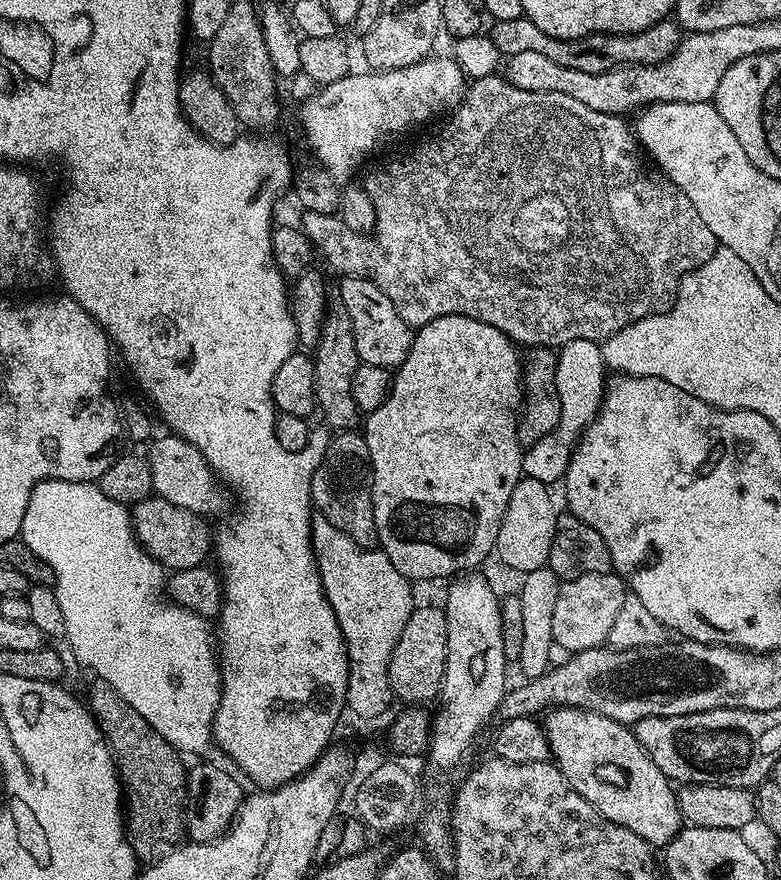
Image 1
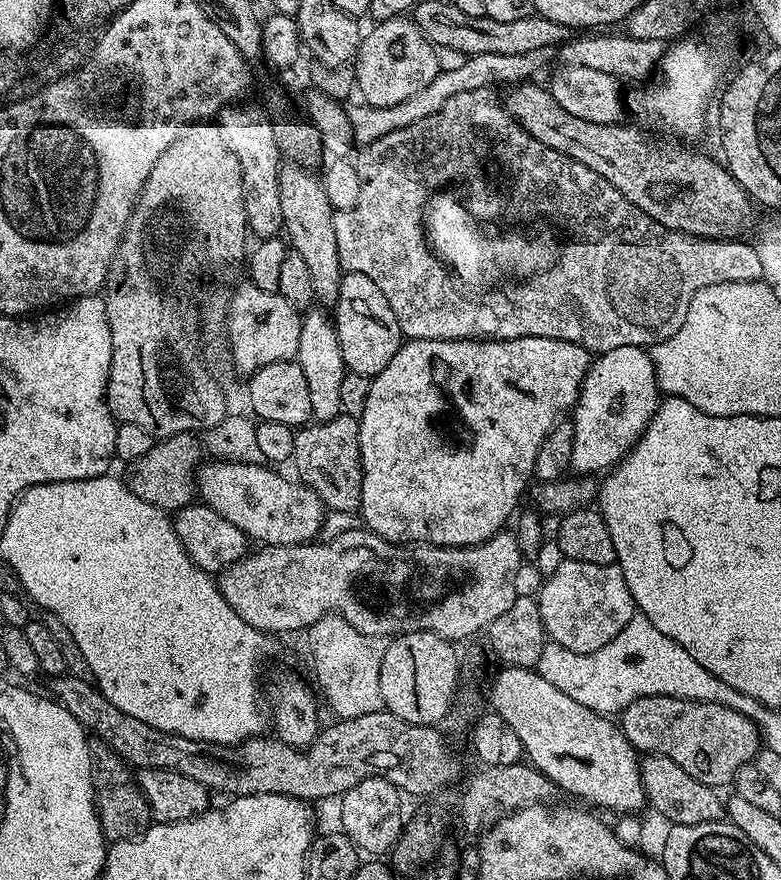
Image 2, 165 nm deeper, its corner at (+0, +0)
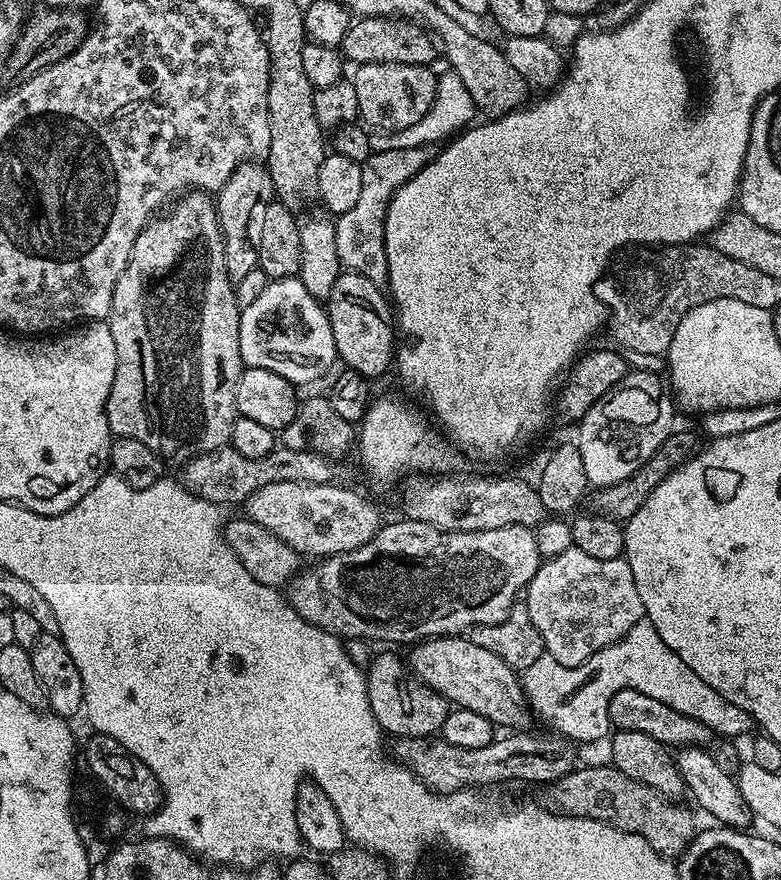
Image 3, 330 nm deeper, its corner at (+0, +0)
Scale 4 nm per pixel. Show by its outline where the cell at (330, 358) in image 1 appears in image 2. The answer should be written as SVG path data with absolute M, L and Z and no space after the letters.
M285 163L280 170L280 197L283 235L291 251L302 254L302 259L310 269L316 300L325 309L335 309L342 269L338 258L338 238L334 238L334 209L330 206L330 198L326 198L321 177L300 164Z

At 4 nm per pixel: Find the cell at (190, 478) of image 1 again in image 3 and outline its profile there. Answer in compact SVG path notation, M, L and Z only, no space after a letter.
M272 482L270 486L262 486L262 490L246 501L247 508L247 519L258 522L258 526L270 530L270 534L282 538L282 542L305 557L316 556L312 558L354 550L370 542L382 527L379 510L354 489L343 488L340 482Z

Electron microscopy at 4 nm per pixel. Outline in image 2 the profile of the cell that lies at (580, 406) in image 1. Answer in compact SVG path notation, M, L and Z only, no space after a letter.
M618 346L618 350L599 353L591 361L588 377L580 387L580 396L570 416L574 430L571 471L597 474L619 464L640 440L661 399L652 357L644 348Z

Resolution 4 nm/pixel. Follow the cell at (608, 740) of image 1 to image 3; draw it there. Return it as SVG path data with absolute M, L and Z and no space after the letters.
M463 635L434 636L431 640L411 645L409 652L412 653L406 656L406 663L412 673L455 707L474 710L474 714L482 714L493 726L504 727L504 730L520 730L527 725L524 723L530 717L530 709L517 669L490 654L490 650L474 646L471 638Z

